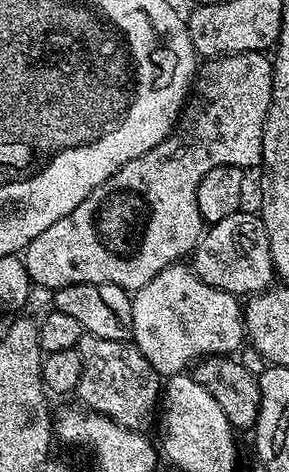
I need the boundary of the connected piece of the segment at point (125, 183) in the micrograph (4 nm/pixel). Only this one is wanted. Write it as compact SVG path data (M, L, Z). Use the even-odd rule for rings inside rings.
M243 51L233 55L218 55L209 58L205 63L208 64L205 67L203 64L195 76L184 109L180 113L176 126L172 128L172 133L158 145L154 145L154 149L150 149L150 153L142 153L142 157L134 157L134 161L126 161L126 165L122 165L122 169L118 169L118 173L114 173L106 181L102 181L102 185L98 185L92 190L90 197L86 197L86 201L82 201L82 205L78 205L78 209L70 209L70 213L66 213L66 217L54 221L54 225L50 225L50 229L38 233L38 237L34 237L34 241L30 241L24 248L22 258L26 273L29 274L31 282L37 288L40 286L55 289L79 283L113 283L123 287L129 293L135 293L141 287L145 287L151 279L158 277L158 273L162 273L162 269L172 266L173 263L181 262L196 250L196 244L199 243L200 236L206 230L202 213L198 213L198 185L202 185L202 177L206 177L206 173L210 173L210 169L218 169L219 167L248 169L251 168L252 162L255 164L259 160L262 153L264 122L268 116L268 106L272 96L272 59L267 54L258 51Z

